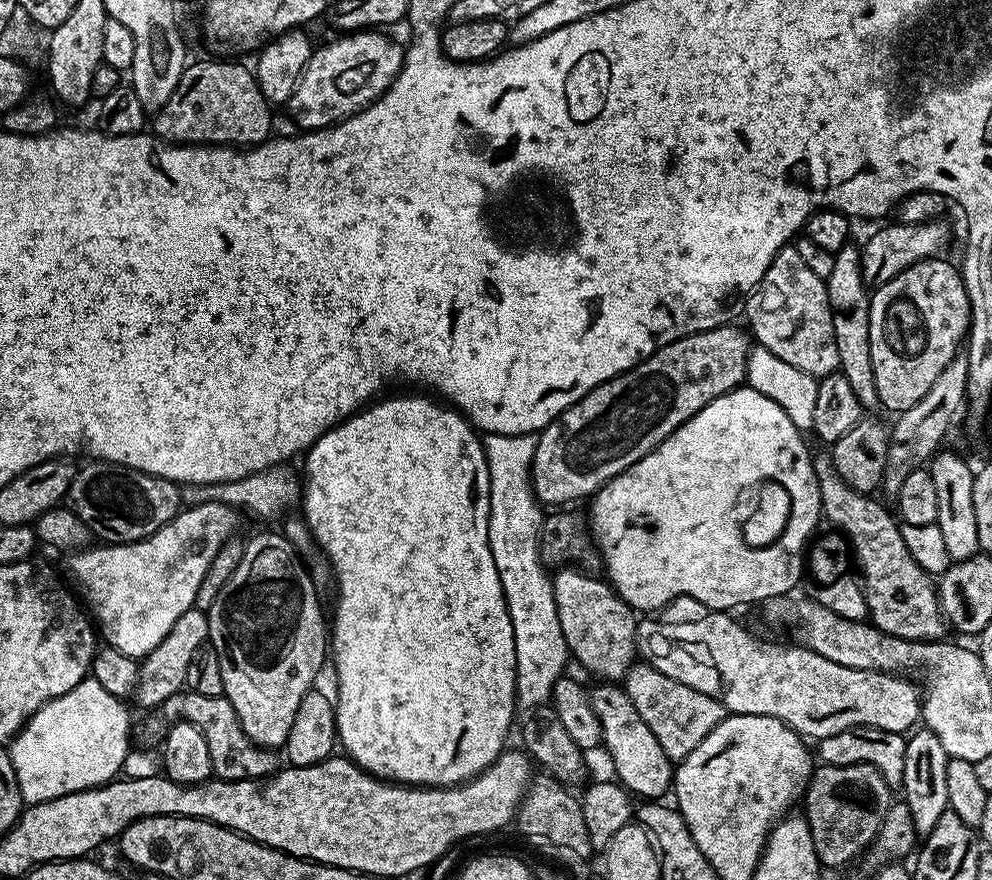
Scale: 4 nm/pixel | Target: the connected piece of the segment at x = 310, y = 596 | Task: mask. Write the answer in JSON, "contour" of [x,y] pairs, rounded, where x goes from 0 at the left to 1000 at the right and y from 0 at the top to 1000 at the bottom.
{"contour":[[[281,603],[278,605],[262,605],[254,615],[251,613],[247,617],[244,639],[240,639],[240,648],[236,648],[236,657],[232,657],[232,661],[228,661],[228,666],[224,666],[224,675],[220,675],[220,680],[216,680],[216,684],[209,693],[210,732],[220,743],[220,753],[224,757],[225,791],[232,798],[232,802],[236,802],[236,811],[240,811],[240,820],[244,820],[244,830],[248,830],[254,844],[271,852],[285,851],[288,839],[292,834],[292,825],[296,820],[296,810],[300,808],[304,793],[308,793],[310,785],[320,776],[319,767],[322,766],[327,750],[329,755],[329,747],[333,741],[333,723],[329,717],[329,700],[327,705],[326,698],[323,697],[323,682],[319,678],[319,664],[315,660],[316,651],[303,636],[294,615]]]}

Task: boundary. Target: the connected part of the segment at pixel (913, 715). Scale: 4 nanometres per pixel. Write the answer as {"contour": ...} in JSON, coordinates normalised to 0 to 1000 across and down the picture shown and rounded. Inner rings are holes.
{"contour":[[[718,693],[714,700],[703,705],[685,705],[676,709],[665,702],[649,702],[641,710],[641,735],[644,744],[659,761],[667,761],[671,770],[700,780],[708,789],[724,791],[735,810],[768,811],[784,816],[811,839],[840,836],[858,827],[888,827],[898,832],[914,833],[924,826],[929,814],[929,786],[918,772],[897,764],[857,761],[857,757],[845,757],[829,743],[821,743],[816,736],[785,736],[782,732],[769,732],[761,727],[742,705],[737,705],[730,693]]]}

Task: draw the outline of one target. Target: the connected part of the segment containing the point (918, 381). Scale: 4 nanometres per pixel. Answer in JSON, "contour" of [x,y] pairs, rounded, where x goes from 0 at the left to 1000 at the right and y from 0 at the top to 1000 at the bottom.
{"contour":[[[952,293],[927,295],[921,302],[909,307],[901,316],[897,316],[897,320],[886,324],[877,336],[877,411],[881,411],[881,439],[885,439],[886,463],[888,465],[896,464],[899,470],[906,470],[917,466],[917,461],[921,461],[926,455],[933,452],[933,443],[938,443],[938,439],[942,439],[946,425],[950,425],[950,420],[954,420],[956,413],[969,399],[976,380],[976,369],[979,367],[980,353],[974,334],[973,315],[970,313],[969,306],[967,309],[962,301],[955,300]]]}

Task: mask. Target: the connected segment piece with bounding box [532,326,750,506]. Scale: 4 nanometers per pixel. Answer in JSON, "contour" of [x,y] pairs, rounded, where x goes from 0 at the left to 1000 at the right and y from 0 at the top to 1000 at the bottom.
{"contour":[[[738,372],[717,373],[698,382],[686,382],[678,391],[646,408],[635,420],[609,432],[602,441],[596,441],[587,453],[554,478],[542,494],[542,507],[536,522],[536,558],[541,569],[548,575],[573,575],[576,568],[596,565],[613,545],[639,530],[639,525],[647,522],[652,514],[658,514],[675,492],[683,489],[683,484],[720,457],[720,452],[747,440],[752,432],[756,382],[749,372]]]}

